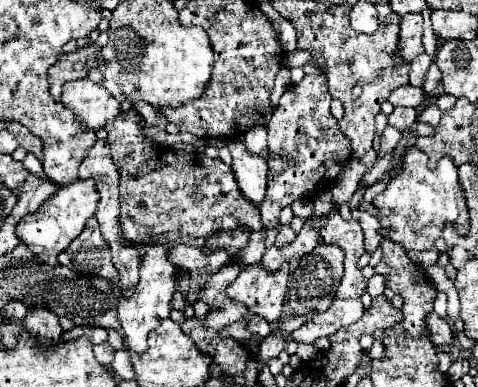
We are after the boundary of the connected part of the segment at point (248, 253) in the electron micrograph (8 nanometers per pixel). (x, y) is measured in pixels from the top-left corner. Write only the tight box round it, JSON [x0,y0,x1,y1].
[235,229,267,269]

